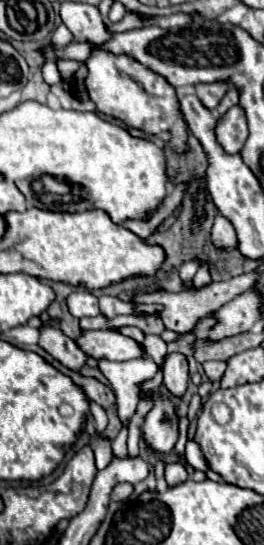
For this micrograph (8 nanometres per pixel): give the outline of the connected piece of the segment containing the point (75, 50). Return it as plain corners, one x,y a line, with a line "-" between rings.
74,42
74,44
70,44
64,52
56,52
56,50
52,50
52,46
48,46
46,50
44,50
44,54
46,54
46,58
70,58
70,60
80,60
80,62
86,62
86,58
88,58
88,54
92,52
92,44
80,44
80,42

